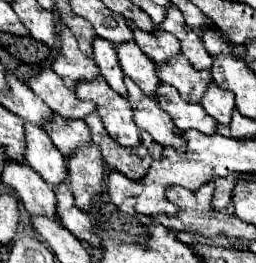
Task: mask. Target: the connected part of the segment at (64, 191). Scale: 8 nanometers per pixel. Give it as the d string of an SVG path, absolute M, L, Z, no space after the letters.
M60 184L54 188L56 192L56 200L58 200L58 216L60 222L82 242L88 242L92 246L100 246L100 240L92 234L92 222L88 218L86 212L82 212L80 208L74 206L74 198L72 192L68 188L68 184Z

